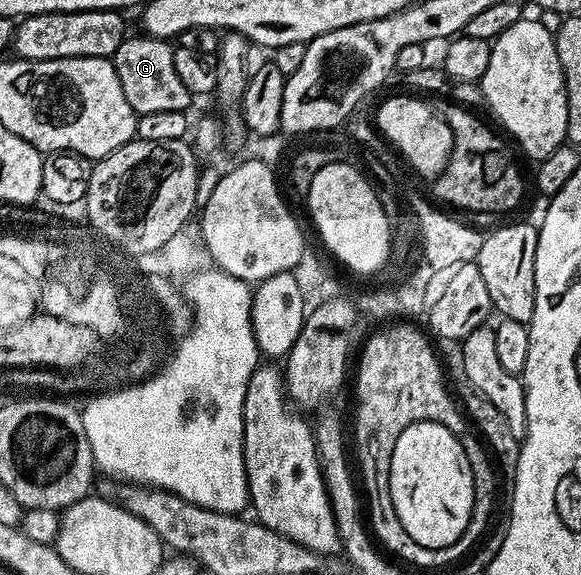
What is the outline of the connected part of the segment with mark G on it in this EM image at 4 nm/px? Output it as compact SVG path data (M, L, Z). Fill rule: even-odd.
M139 35L140 37L125 36L124 41L118 47L118 51L112 54L110 63L116 68L118 83L122 83L122 95L126 95L126 103L130 103L132 110L137 115L150 111L185 111L188 104L194 101L194 94L188 90L186 83L182 83L178 71L174 68L174 49L167 40L159 37Z

